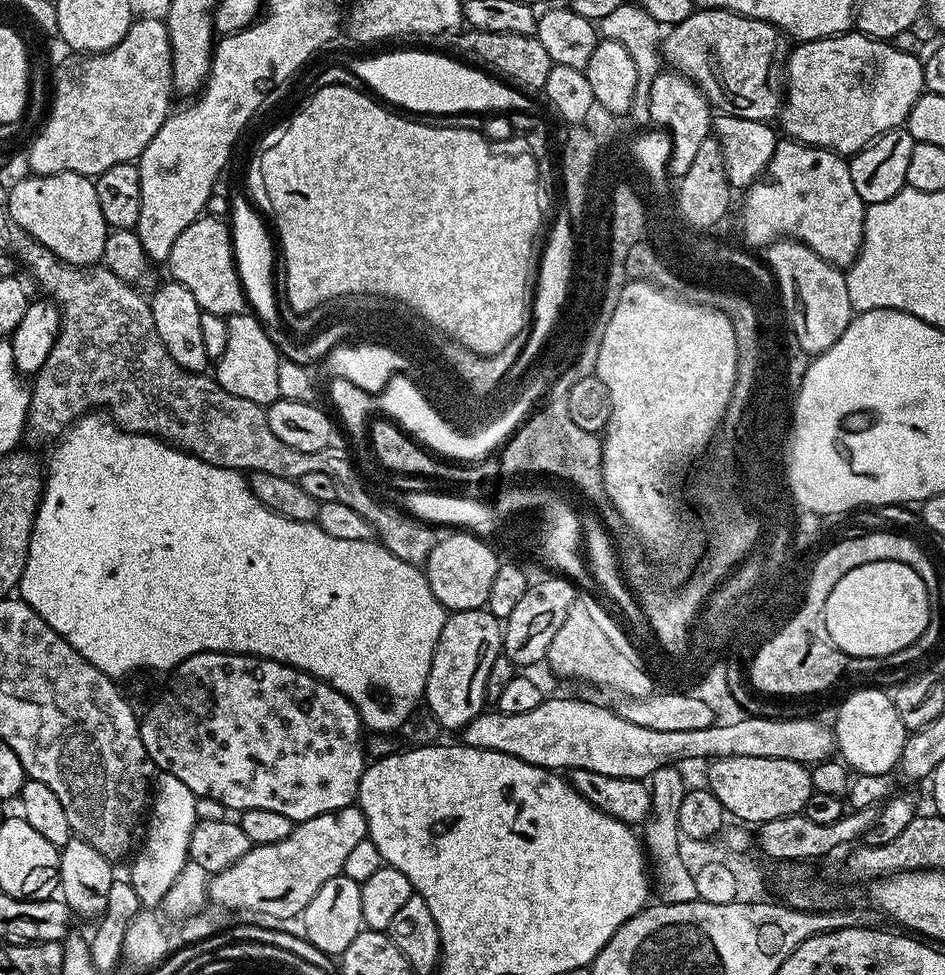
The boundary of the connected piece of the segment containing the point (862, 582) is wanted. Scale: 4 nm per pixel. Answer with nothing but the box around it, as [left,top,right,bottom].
[824,561,929,662]

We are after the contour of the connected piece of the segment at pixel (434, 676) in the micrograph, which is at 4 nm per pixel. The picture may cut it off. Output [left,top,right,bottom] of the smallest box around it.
[424,607,502,730]

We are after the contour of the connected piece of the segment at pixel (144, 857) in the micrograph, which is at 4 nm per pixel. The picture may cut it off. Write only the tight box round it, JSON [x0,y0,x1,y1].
[128,772,200,910]

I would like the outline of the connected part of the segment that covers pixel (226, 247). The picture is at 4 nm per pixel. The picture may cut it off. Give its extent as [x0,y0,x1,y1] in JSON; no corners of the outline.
[166,214,246,317]

